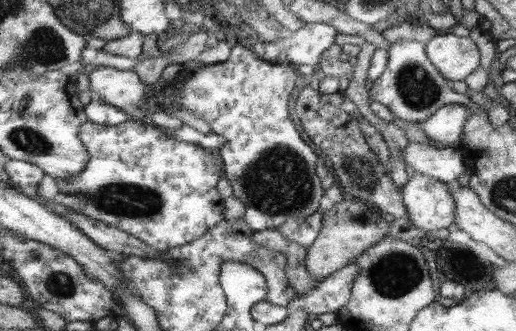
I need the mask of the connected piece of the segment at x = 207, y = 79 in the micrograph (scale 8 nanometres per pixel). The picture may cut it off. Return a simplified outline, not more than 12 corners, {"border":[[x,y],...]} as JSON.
{"border":[[238,43],[180,71],[174,104],[218,149],[253,231],[324,187],[290,119],[299,71]]}

